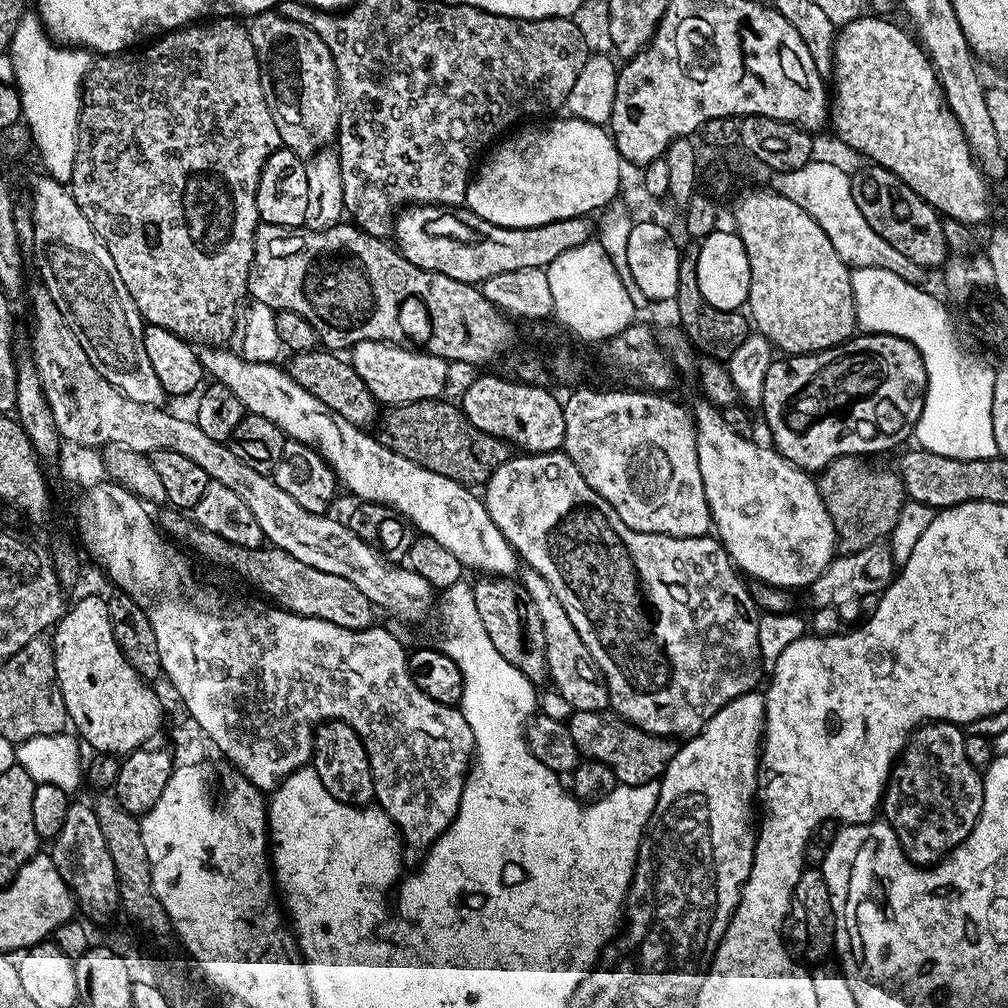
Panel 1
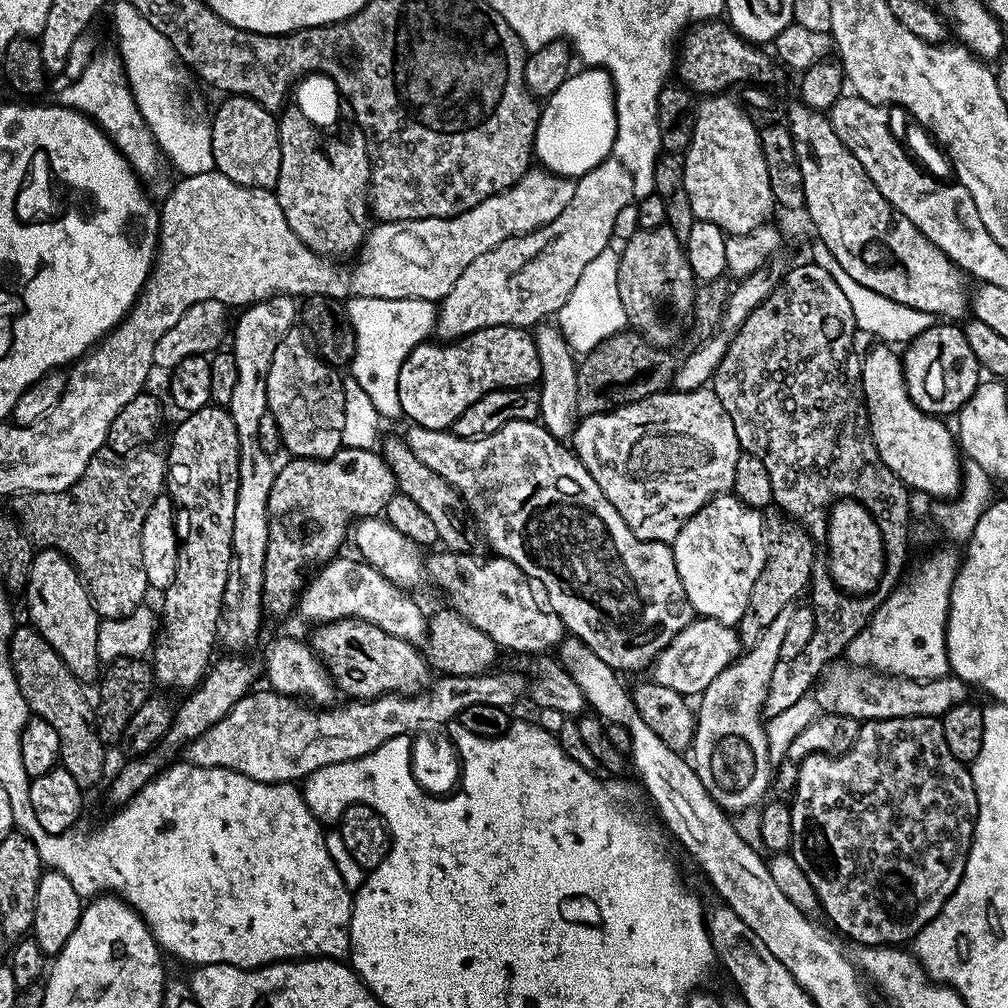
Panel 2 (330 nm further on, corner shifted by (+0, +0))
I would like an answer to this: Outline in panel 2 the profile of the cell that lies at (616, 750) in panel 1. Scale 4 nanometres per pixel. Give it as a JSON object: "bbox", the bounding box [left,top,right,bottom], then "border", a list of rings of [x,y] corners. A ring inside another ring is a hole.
{"bbox":[762,549,877,717],"border":[[[817,549],[811,566],[812,599],[814,610],[814,630],[804,652],[794,658],[780,659],[770,678],[768,692],[764,696],[762,709],[765,717],[781,714],[799,699],[809,695],[828,664],[845,655],[845,649],[855,636],[865,627],[867,618],[877,605],[875,595],[851,595],[836,585],[831,572],[831,554],[827,549]]]}

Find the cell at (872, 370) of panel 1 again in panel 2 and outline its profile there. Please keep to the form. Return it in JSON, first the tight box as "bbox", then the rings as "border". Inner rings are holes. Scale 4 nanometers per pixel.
{"bbox":[902,322,982,418],"border":[[[952,322],[933,323],[925,332],[909,340],[902,352],[902,363],[914,406],[931,416],[948,418],[951,412],[952,415],[959,413],[982,383],[982,369],[978,358],[974,358],[974,350],[970,350],[970,342],[966,342],[964,329]]]}

